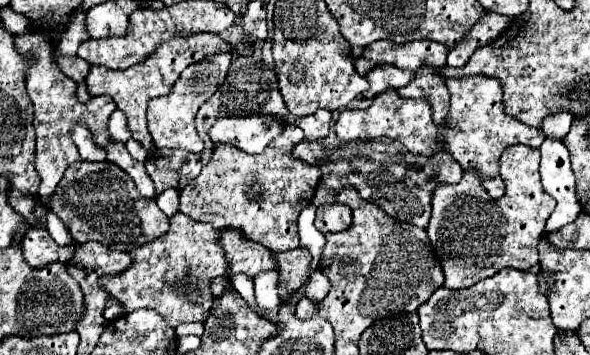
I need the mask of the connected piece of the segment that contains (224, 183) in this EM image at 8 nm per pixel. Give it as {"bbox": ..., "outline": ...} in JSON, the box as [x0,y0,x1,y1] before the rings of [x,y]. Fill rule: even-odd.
{"bbox":[180,125,320,253],"outline":[[[286,125],[284,133],[276,141],[272,141],[266,147],[266,151],[260,155],[248,155],[242,149],[236,149],[236,147],[224,145],[224,143],[216,145],[212,159],[202,167],[200,175],[180,191],[180,211],[190,215],[194,221],[204,221],[204,223],[214,225],[214,229],[232,225],[232,227],[244,231],[244,235],[248,239],[254,239],[254,241],[266,245],[274,253],[298,247],[300,243],[298,243],[296,219],[298,219],[300,211],[306,205],[310,205],[314,191],[316,191],[316,183],[320,179],[318,167],[292,157],[294,145],[300,143],[302,139],[304,139],[304,133],[296,125]]]}

